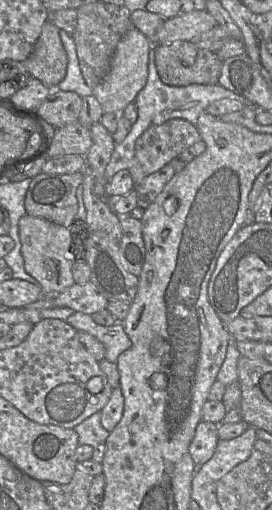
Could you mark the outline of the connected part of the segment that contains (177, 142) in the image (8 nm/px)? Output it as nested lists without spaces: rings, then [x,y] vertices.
[[[174,118],[149,127],[135,142],[133,165],[129,168],[134,186],[200,140],[197,127],[185,119]]]

